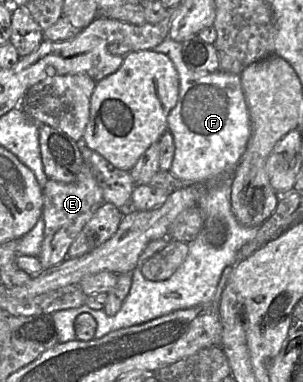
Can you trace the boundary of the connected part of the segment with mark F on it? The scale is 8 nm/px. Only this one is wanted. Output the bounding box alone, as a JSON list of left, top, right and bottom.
[52,36,259,343]

